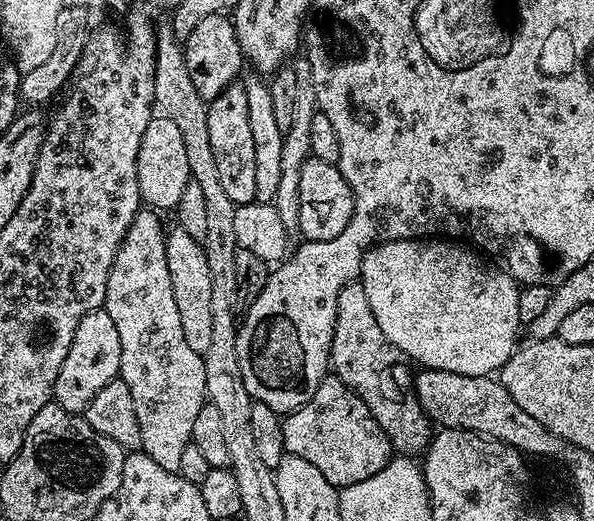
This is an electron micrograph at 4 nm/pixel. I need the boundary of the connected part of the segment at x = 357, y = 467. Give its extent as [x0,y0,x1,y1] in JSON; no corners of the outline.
[282,374,393,490]

